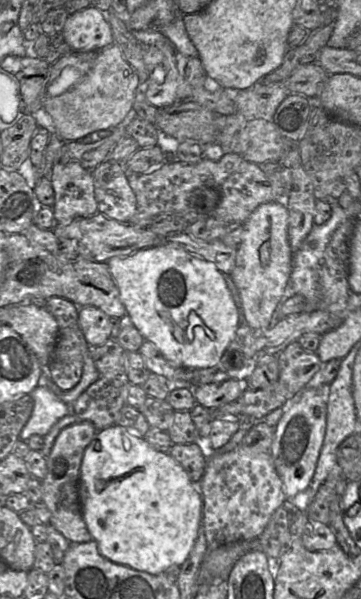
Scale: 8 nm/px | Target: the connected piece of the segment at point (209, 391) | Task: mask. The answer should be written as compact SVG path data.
M235 379L193 386L197 404L206 409L214 409L224 404L236 402L245 390L245 381Z

